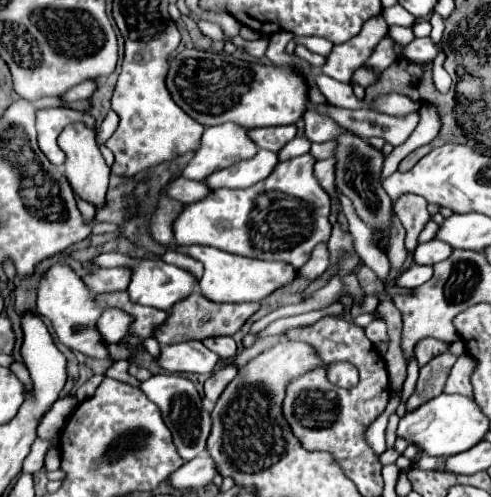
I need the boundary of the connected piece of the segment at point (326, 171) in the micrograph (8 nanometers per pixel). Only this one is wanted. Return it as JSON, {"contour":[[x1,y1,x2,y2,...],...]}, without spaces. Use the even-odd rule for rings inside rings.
{"contour":[[333,159,317,161,313,167,313,173,315,173,319,185,323,187,323,191,331,197,331,201,339,201,339,195,337,195,335,185,333,185]]}

